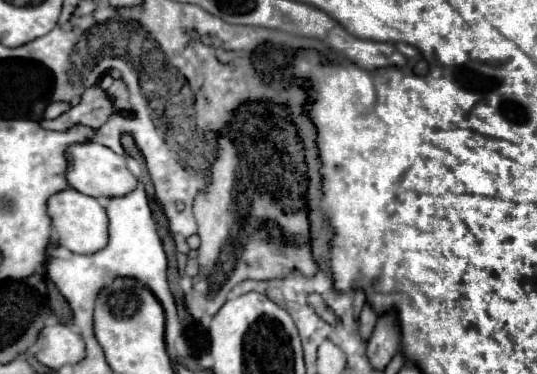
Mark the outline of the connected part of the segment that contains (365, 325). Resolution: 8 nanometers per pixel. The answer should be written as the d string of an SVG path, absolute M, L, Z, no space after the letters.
M369 303L361 309L359 319L361 319L361 335L363 335L363 339L369 339L369 335L373 333L373 327L377 323L377 313L373 311L373 307Z

